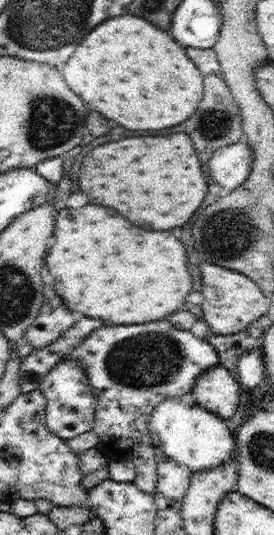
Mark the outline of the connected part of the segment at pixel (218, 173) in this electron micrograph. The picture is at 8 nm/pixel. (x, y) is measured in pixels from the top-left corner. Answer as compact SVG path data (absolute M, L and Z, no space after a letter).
M245 135L237 143L221 147L213 153L211 173L221 185L223 195L231 194L249 178L253 160L253 151Z

